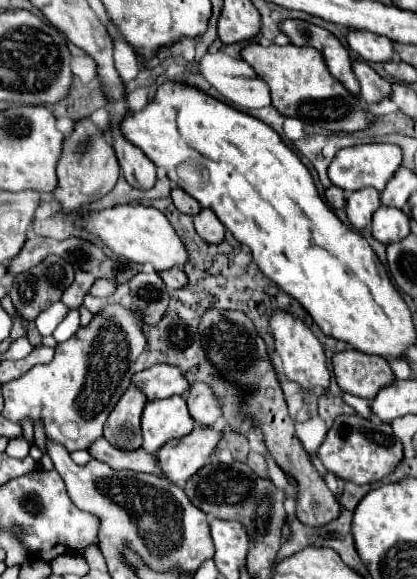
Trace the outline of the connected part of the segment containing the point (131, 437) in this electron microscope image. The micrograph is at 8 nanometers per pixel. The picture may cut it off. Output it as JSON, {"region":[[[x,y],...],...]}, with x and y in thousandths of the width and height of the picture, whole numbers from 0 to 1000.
{"region":[[[317,661],[288,686],[249,734],[249,755],[254,762],[264,762],[264,769],[302,779],[341,772],[336,717],[350,696],[350,682]]]}

